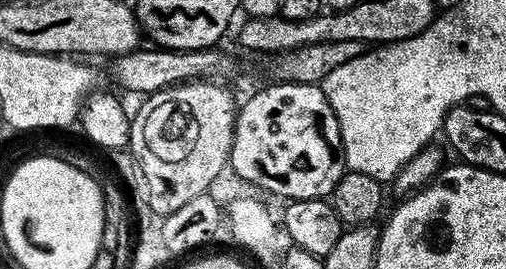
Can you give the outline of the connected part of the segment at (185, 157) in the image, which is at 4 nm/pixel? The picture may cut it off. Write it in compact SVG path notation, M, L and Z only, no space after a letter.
M190 81L188 83L177 83L174 87L166 87L163 91L155 91L152 95L146 96L142 100L143 103L139 107L139 112L134 112L131 121L131 142L129 150L135 159L135 166L138 168L138 174L141 176L141 183L147 186L145 200L149 203L152 213L155 217L166 217L169 213L177 213L177 209L181 209L181 205L185 205L189 201L193 201L193 197L208 194L212 190L211 186L215 183L215 178L222 173L223 167L228 166L231 157L231 146L233 145L233 137L235 136L235 117L237 114L237 99L230 95L219 81Z

